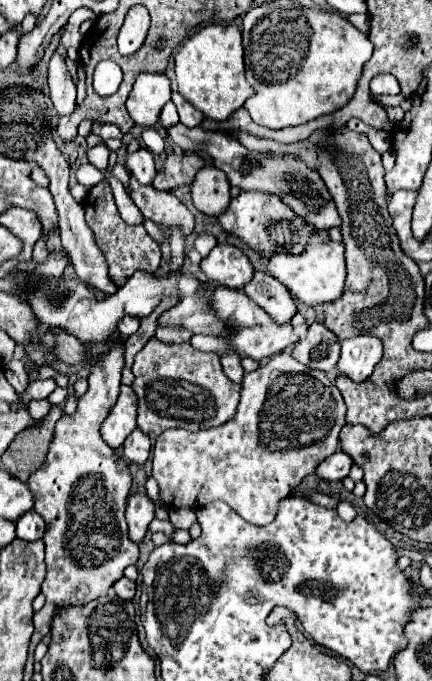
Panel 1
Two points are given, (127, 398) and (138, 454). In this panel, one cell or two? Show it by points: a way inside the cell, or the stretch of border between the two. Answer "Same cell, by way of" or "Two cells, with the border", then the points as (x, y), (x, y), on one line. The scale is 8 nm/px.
Two cells, with the border (122, 448), (124, 442), (126, 441), (126, 438), (137, 427)

